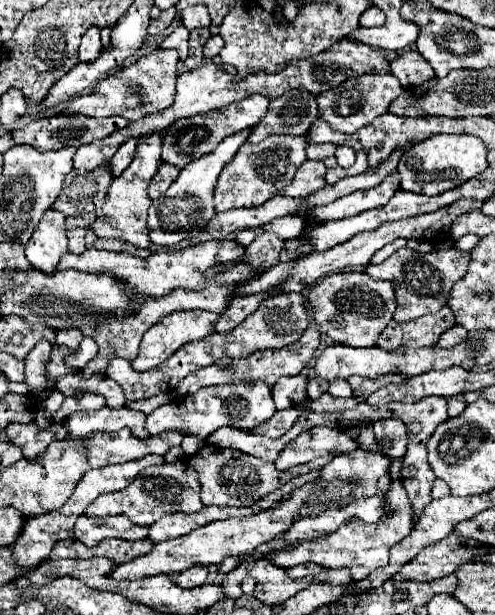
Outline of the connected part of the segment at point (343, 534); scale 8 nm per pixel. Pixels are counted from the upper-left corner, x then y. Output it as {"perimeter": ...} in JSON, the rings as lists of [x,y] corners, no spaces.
{"perimeter":[[[398,479],[396,483],[392,483],[392,491],[388,499],[392,499],[392,507],[396,507],[398,511],[392,511],[392,515],[382,515],[378,523],[364,523],[360,519],[352,519],[348,523],[342,523],[336,533],[328,535],[328,539],[320,539],[320,543],[300,543],[296,551],[280,551],[280,555],[268,555],[268,561],[280,567],[294,567],[300,563],[310,563],[310,561],[322,567],[332,567],[332,569],[348,567],[352,573],[352,581],[366,579],[372,571],[388,563],[390,547],[402,541],[404,537],[408,537],[408,533],[412,531],[412,509],[408,507],[408,495],[404,487],[400,487]]]}

